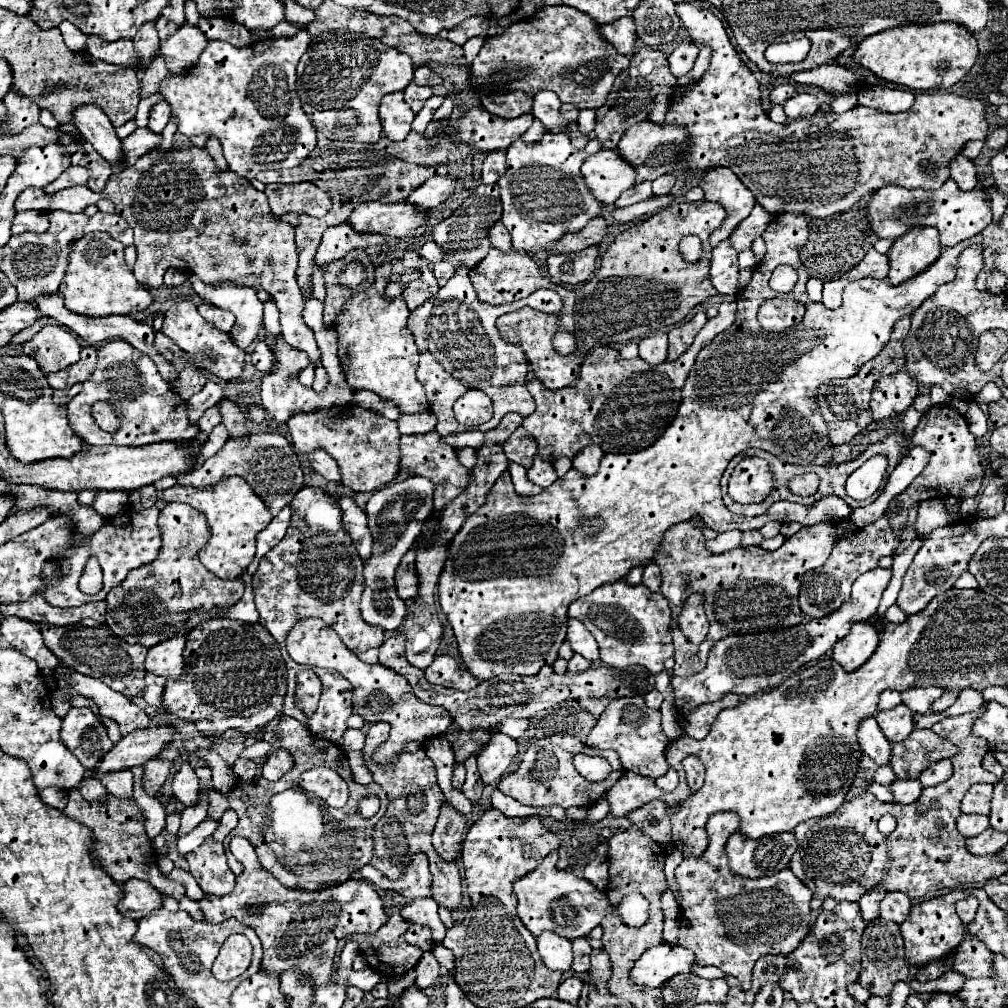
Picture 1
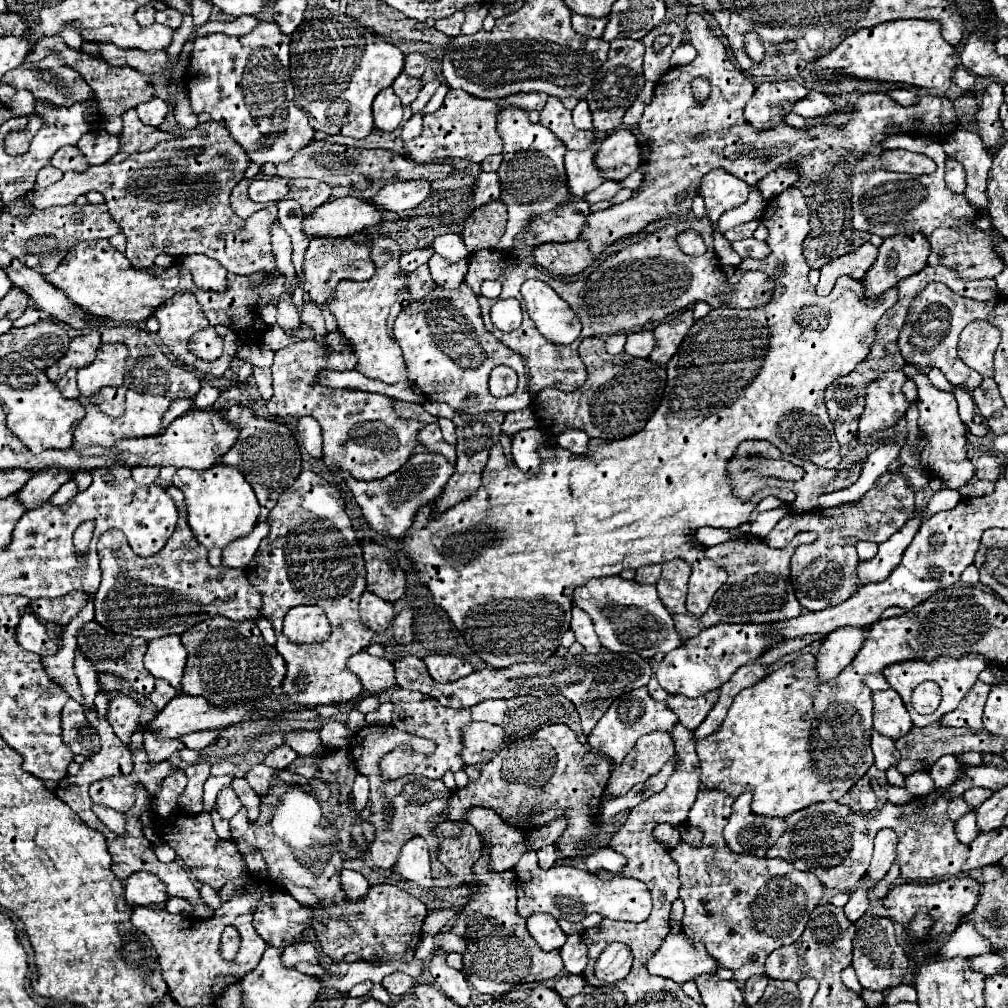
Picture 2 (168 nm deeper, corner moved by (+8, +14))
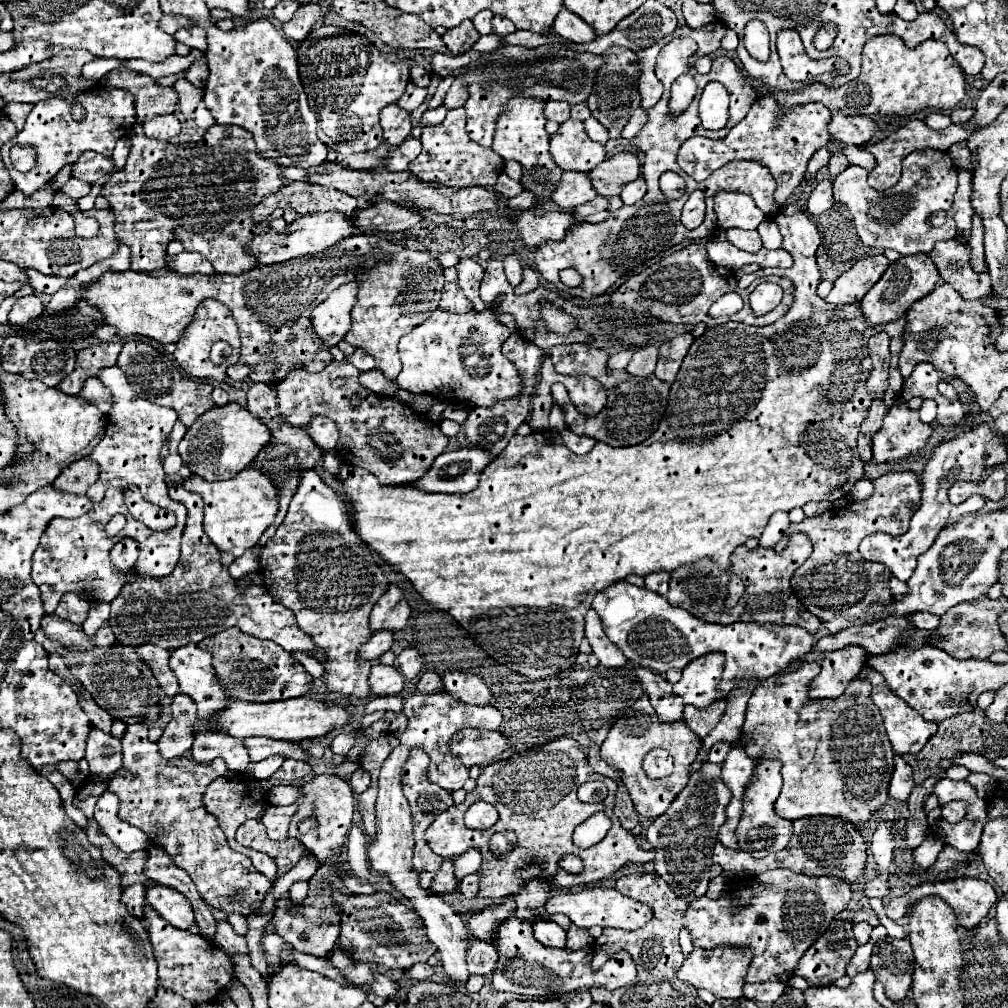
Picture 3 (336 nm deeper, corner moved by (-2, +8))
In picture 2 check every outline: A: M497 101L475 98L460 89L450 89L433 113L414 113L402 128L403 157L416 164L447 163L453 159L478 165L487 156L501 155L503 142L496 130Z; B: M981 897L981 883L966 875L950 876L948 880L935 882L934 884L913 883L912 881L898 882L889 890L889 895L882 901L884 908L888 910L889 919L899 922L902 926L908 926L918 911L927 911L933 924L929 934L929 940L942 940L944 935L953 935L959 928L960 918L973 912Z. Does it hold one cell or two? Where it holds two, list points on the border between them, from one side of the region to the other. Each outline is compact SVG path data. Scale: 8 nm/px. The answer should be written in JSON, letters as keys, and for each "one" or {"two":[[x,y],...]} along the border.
{"A":{"two":[[423,113],[421,131],[416,137],[403,142]]},"B":"one"}

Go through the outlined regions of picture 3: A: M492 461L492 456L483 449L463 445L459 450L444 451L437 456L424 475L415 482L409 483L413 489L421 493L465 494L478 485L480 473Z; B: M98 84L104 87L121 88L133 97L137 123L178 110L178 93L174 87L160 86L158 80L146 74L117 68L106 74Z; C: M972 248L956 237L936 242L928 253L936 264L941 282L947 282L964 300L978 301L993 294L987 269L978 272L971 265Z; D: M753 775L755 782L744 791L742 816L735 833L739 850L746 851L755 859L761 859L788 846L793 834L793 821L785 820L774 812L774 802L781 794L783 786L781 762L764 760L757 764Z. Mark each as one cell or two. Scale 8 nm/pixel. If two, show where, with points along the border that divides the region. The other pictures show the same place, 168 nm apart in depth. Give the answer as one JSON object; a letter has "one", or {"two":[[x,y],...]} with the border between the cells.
{"A":"one","B":"one","C":"one","D":"one"}

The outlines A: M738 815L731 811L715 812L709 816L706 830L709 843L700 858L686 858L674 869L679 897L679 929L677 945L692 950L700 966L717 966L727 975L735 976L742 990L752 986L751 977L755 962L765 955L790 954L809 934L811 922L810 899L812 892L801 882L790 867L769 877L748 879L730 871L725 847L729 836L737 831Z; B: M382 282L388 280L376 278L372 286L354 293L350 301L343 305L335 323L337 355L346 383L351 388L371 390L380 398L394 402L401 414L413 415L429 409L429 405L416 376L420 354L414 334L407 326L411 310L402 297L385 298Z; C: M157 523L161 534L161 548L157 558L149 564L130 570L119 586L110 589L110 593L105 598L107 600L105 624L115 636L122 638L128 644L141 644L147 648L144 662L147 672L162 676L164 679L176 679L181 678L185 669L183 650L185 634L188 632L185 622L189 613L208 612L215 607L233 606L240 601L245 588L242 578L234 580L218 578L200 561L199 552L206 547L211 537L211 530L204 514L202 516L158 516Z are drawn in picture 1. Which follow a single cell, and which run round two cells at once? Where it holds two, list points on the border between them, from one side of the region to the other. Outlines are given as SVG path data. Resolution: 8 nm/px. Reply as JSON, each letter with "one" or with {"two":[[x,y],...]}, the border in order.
{"A":"one","B":"one","C":{"two":[[184,635],[175,634],[147,648]]}}

